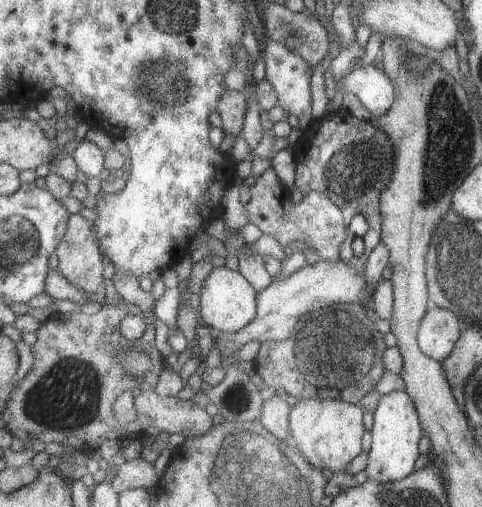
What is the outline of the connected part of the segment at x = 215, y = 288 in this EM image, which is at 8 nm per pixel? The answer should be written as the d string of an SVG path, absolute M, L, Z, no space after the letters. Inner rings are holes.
M225 265L213 267L209 271L209 275L205 277L198 294L200 295L200 308L196 313L199 322L211 332L233 333L233 331L239 331L255 315L256 291L237 270L231 270Z

